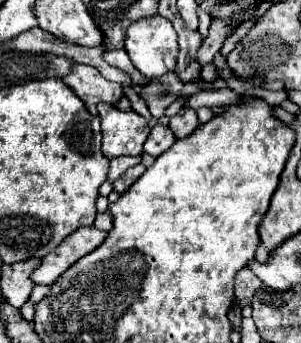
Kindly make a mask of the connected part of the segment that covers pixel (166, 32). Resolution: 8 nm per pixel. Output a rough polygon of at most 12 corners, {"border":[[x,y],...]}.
{"border":[[164,16],[128,26],[124,50],[146,78],[174,70],[178,42]]}

